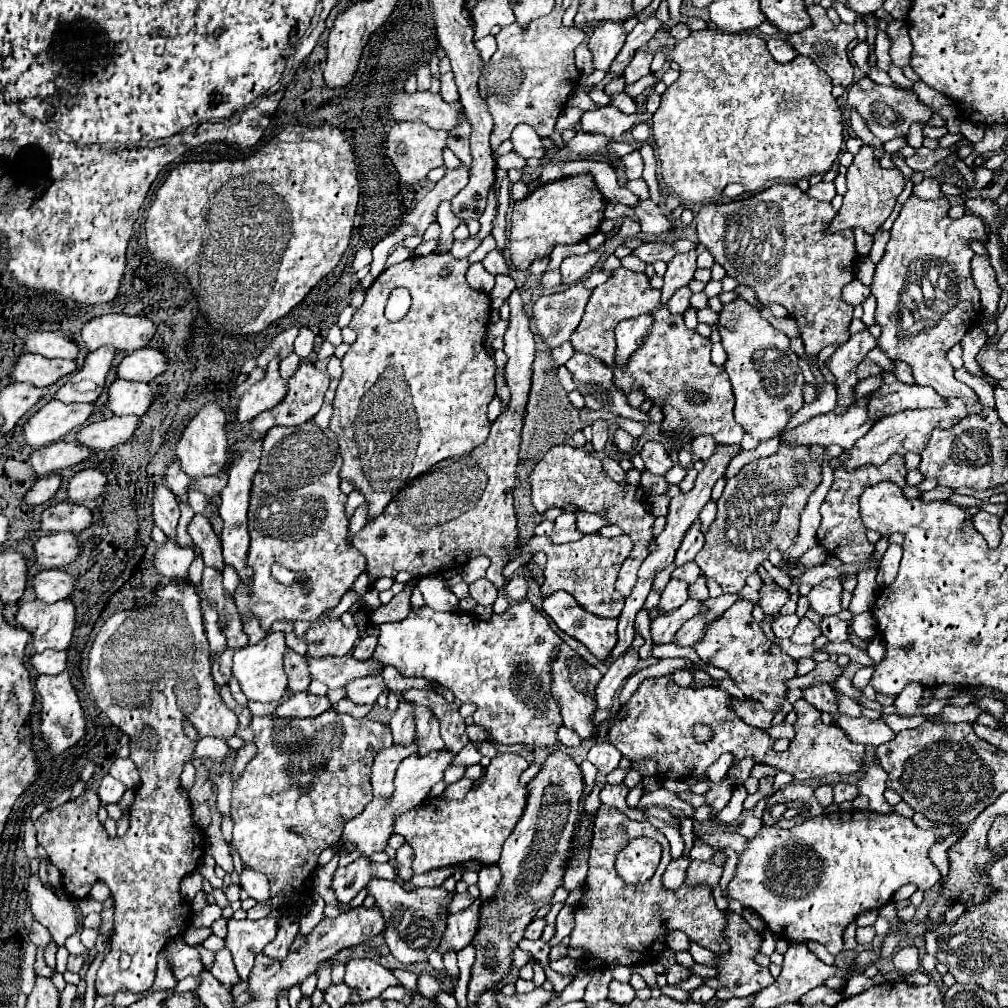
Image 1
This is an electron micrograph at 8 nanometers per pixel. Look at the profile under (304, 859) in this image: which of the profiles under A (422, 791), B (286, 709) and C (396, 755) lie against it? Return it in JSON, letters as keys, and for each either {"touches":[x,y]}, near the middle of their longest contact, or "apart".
{"A":{"touches":[342,830]},"B":{"touches":[300,717]},"C":{"touches":[371,768]}}

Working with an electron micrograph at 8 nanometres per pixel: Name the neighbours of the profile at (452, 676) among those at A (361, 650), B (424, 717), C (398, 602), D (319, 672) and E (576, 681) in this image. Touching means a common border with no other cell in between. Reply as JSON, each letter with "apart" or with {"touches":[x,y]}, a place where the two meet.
{"A":{"touches":[374,647]},"B":"apart","C":{"touches":[396,621]},"D":{"touches":[377,661]},"E":{"touches":[550,685]}}

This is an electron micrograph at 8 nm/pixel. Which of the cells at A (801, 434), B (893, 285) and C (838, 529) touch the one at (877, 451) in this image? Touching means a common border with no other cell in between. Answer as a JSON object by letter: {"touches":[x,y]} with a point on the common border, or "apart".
{"A":{"touches":[860,437]},"B":{"touches":[963,401]},"C":{"touches":[869,464]}}

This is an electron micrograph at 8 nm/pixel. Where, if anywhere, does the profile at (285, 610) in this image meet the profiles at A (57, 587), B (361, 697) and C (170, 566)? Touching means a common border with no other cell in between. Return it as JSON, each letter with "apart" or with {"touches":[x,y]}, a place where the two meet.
{"A":"apart","B":"apart","C":"apart"}

